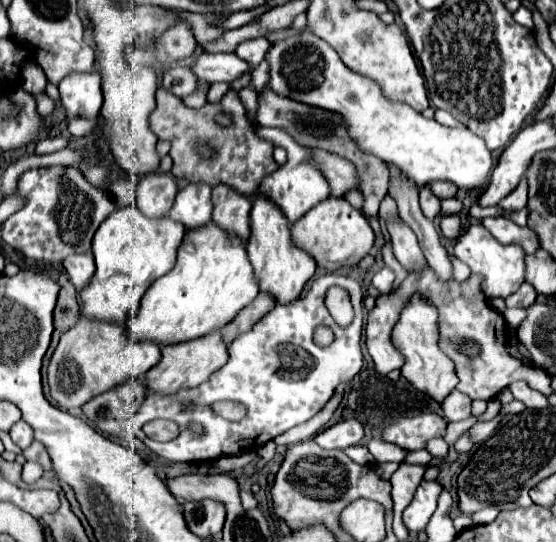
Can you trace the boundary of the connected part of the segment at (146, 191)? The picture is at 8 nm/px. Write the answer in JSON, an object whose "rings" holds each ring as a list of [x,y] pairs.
{"rings":[[[167,174],[143,176],[135,186],[135,200],[139,210],[151,218],[163,218],[169,214],[177,196],[177,184]]]}

